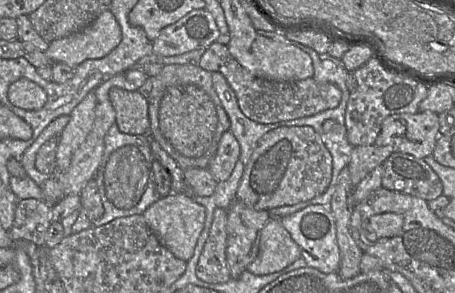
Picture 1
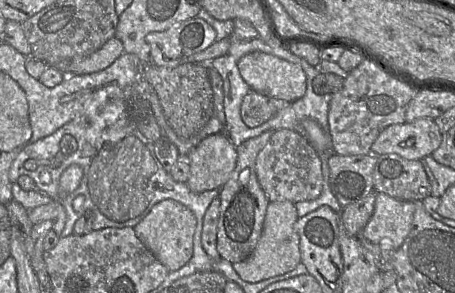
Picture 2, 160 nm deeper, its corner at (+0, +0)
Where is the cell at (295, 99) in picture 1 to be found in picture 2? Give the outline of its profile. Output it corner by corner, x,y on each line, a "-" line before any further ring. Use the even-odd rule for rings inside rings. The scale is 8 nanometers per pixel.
251,89
243,99
240,114
243,122
248,127
254,128
268,121
291,103
262,95

